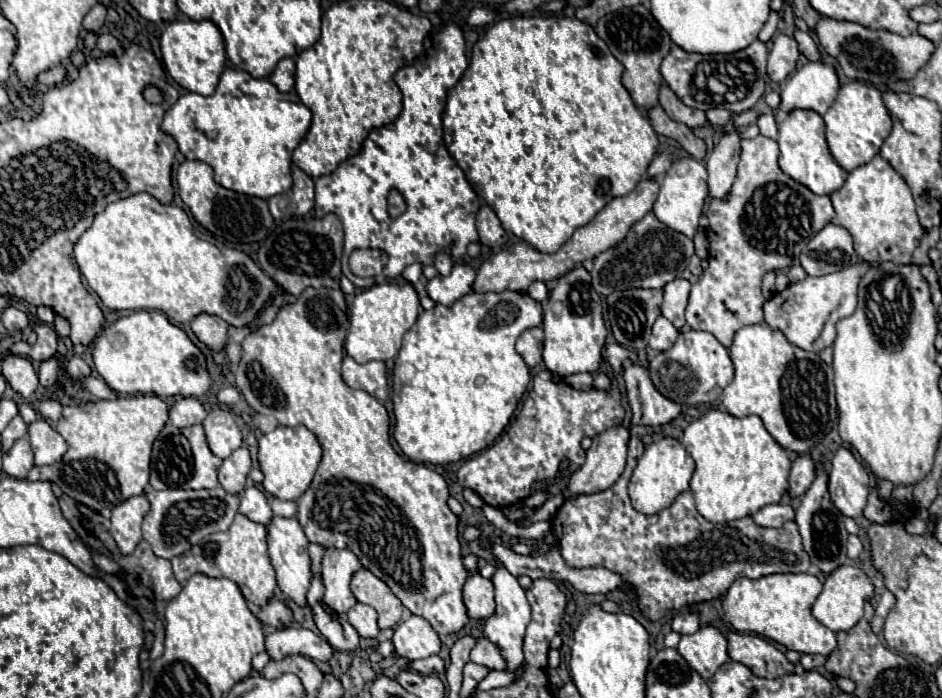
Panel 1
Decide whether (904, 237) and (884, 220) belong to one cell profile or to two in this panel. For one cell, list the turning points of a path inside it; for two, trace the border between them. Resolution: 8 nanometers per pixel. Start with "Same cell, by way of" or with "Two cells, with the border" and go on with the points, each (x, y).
Same cell, by way of (898, 225)

